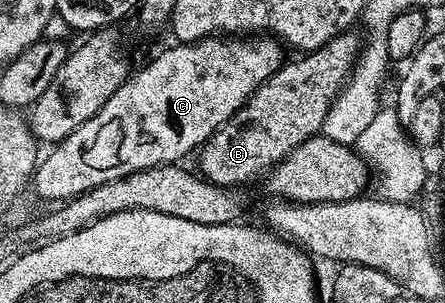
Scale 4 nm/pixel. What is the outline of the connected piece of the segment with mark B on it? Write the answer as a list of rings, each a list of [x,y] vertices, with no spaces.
[[[350,29],[337,35],[328,43],[323,45],[317,51],[310,51],[302,54],[301,59],[293,59],[282,62],[278,69],[268,81],[248,99],[245,104],[237,110],[227,122],[205,144],[200,148],[201,155],[200,174],[208,182],[216,183],[219,187],[236,188],[237,183],[249,183],[252,179],[264,176],[273,170],[278,163],[284,159],[296,147],[303,145],[313,135],[322,134],[327,113],[335,101],[335,97],[341,93],[349,79],[349,74],[357,64],[357,56],[361,53],[363,39],[360,34],[356,35],[356,30]]]

